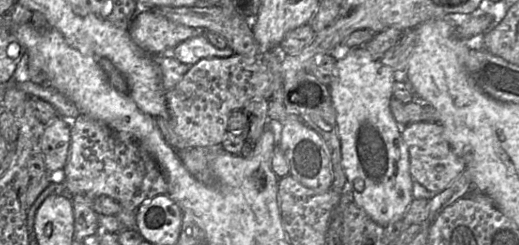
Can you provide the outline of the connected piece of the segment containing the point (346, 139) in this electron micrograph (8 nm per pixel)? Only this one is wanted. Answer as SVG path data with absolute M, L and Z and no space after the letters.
M357 47L337 60L335 75L328 86L336 111L342 166L354 201L383 227L402 220L414 199L409 151L402 138L402 127L390 109L395 82L393 68L374 59L364 47Z

